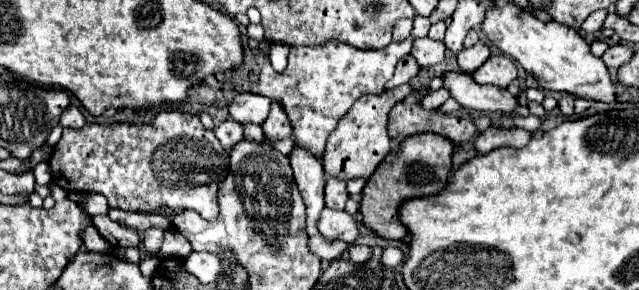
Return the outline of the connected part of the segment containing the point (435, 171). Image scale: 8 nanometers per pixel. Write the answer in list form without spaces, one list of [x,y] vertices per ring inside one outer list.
[[[416,134],[400,142],[400,154],[392,150],[380,168],[368,178],[362,200],[360,212],[364,216],[364,224],[372,228],[378,236],[390,240],[406,240],[408,228],[400,222],[400,208],[404,202],[412,198],[434,196],[448,186],[448,176],[452,176],[452,152],[454,142],[446,136],[436,134]]]

